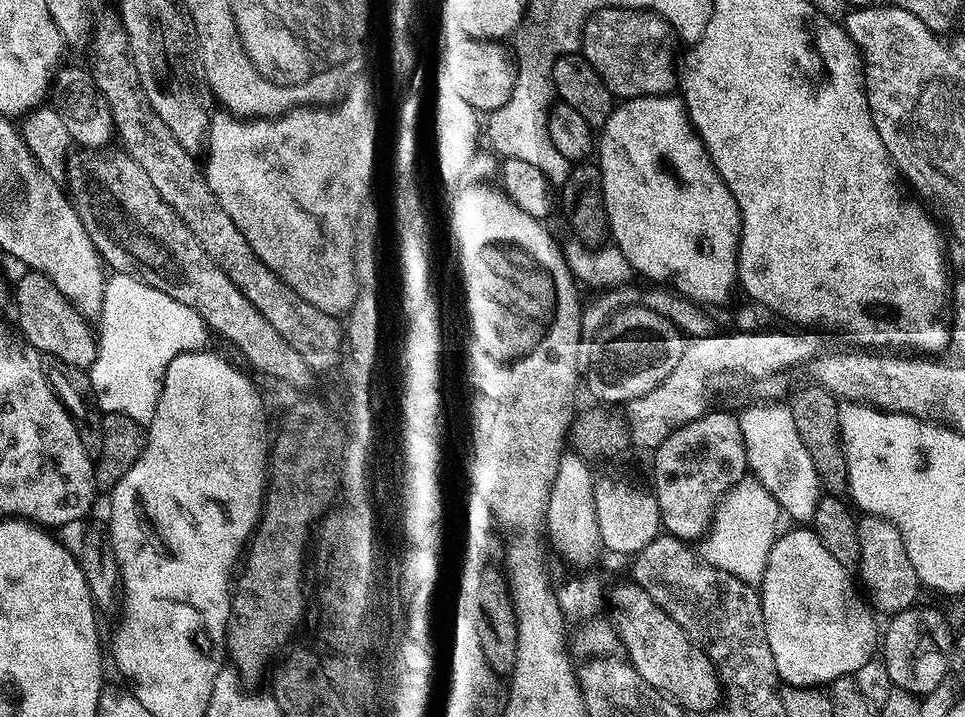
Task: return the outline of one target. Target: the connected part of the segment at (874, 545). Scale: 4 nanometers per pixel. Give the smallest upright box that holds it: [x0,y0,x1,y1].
[857,515,922,614]

